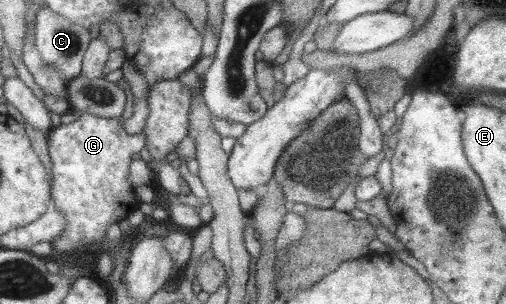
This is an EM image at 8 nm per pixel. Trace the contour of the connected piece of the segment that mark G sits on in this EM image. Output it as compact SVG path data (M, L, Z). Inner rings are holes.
M78 112L80 118L69 124L53 128L48 136L51 166L51 195L53 206L65 218L62 232L51 242L53 255L63 258L76 254L77 251L104 250L107 248L106 232L108 226L130 218L132 212L141 208L137 201L136 189L128 181L132 155L139 153L146 146L144 133L131 135L125 131L118 118L104 118L87 112Z

